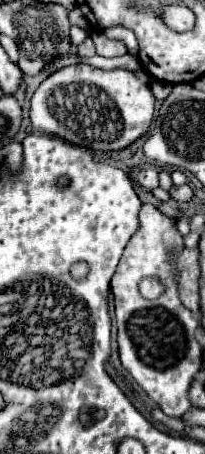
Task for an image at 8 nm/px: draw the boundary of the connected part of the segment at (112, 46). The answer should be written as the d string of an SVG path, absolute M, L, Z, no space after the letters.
M93 31L93 33L91 33L91 39L93 39L95 47L97 47L97 55L103 55L103 57L117 57L117 55L125 55L125 53L127 53L125 43L107 39L101 31Z

